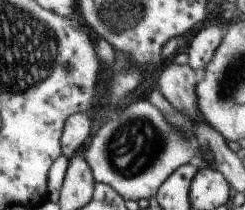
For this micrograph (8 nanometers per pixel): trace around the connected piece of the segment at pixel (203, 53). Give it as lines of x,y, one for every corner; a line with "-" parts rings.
206,26
200,28
190,44
188,44
187,52
187,65
192,70
202,72
206,64
210,62
210,58
214,54
214,50
221,41
221,26

